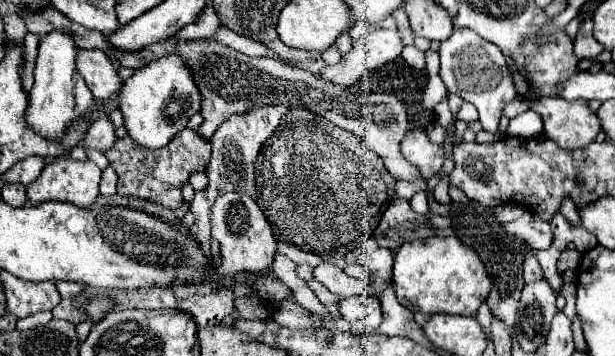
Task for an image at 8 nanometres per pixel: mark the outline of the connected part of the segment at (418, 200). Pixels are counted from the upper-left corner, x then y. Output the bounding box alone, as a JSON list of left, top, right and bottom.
[410,193,429,215]

